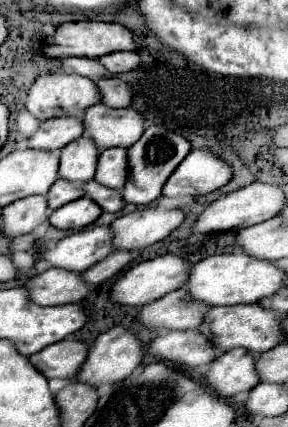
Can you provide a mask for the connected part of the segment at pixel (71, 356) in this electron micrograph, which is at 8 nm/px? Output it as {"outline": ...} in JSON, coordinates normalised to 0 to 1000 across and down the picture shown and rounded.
{"outline":[[[226,792],[101,834],[108,852],[156,876],[156,885],[260,885],[302,843],[309,810],[260,792]]]}

